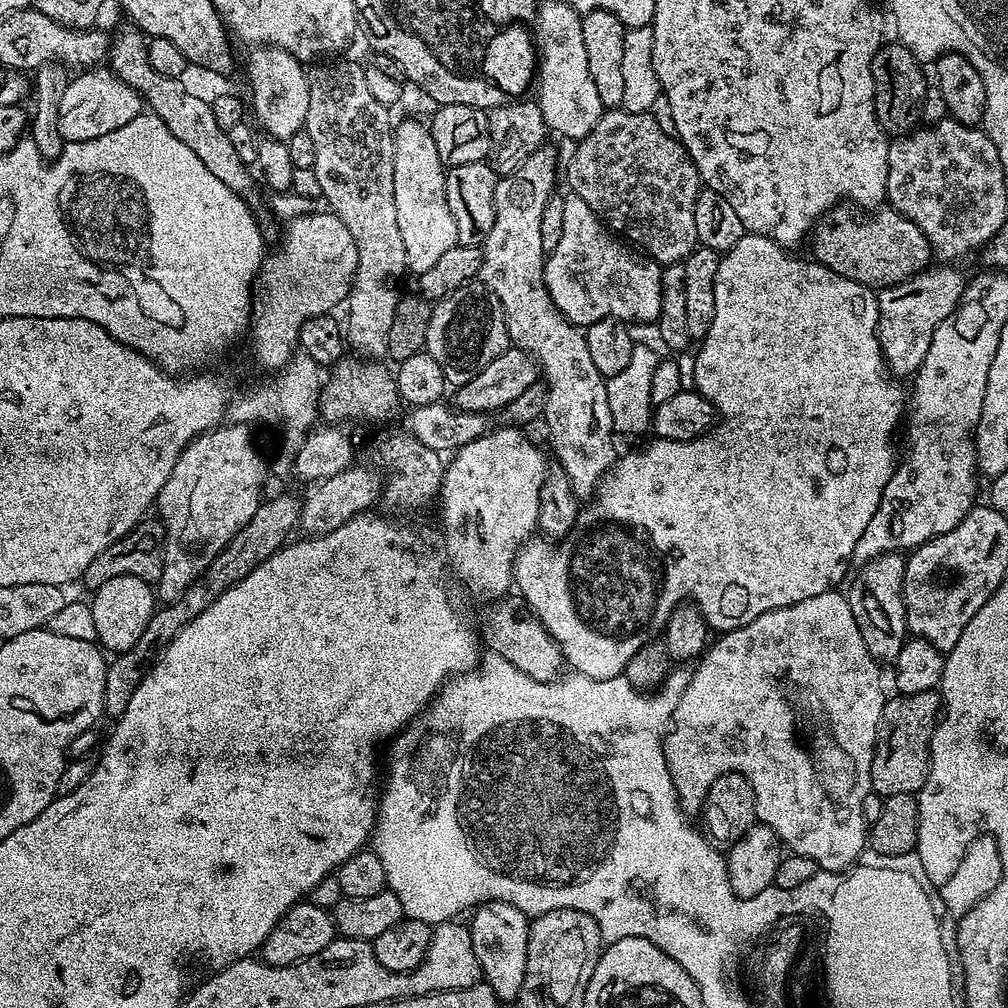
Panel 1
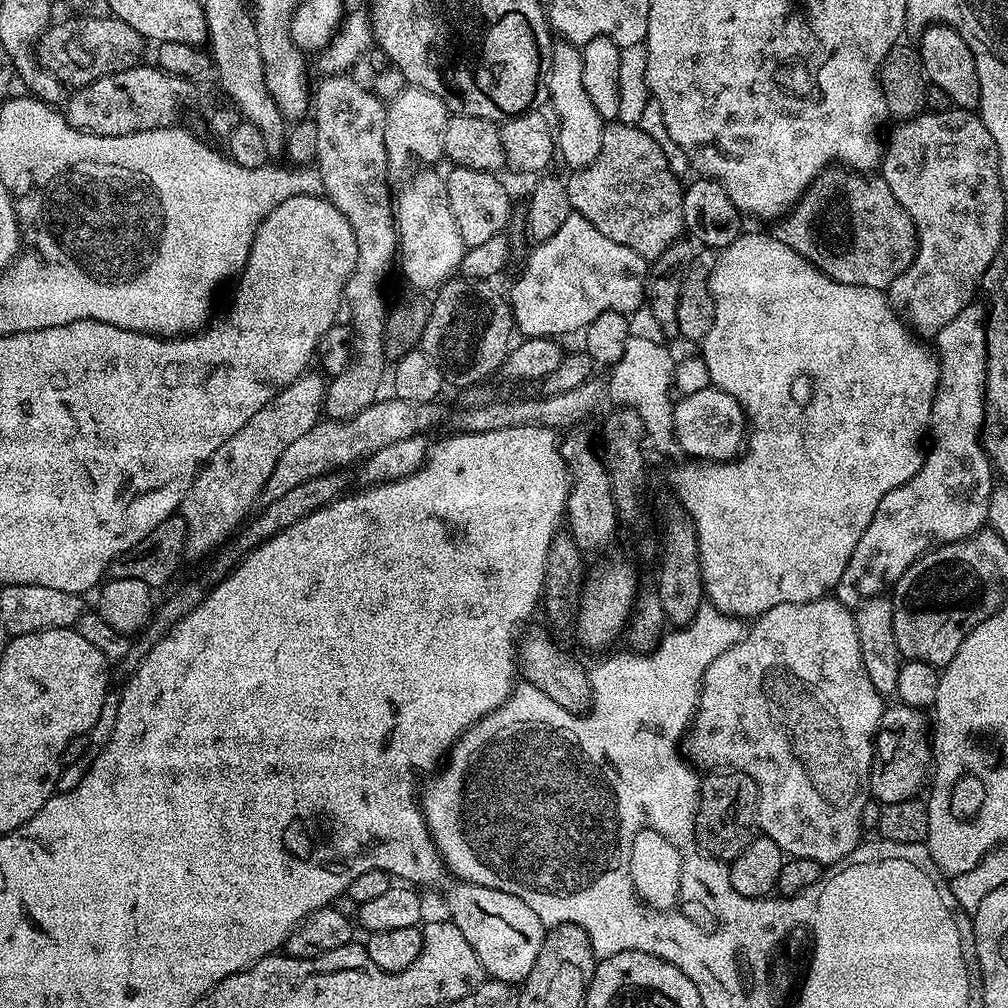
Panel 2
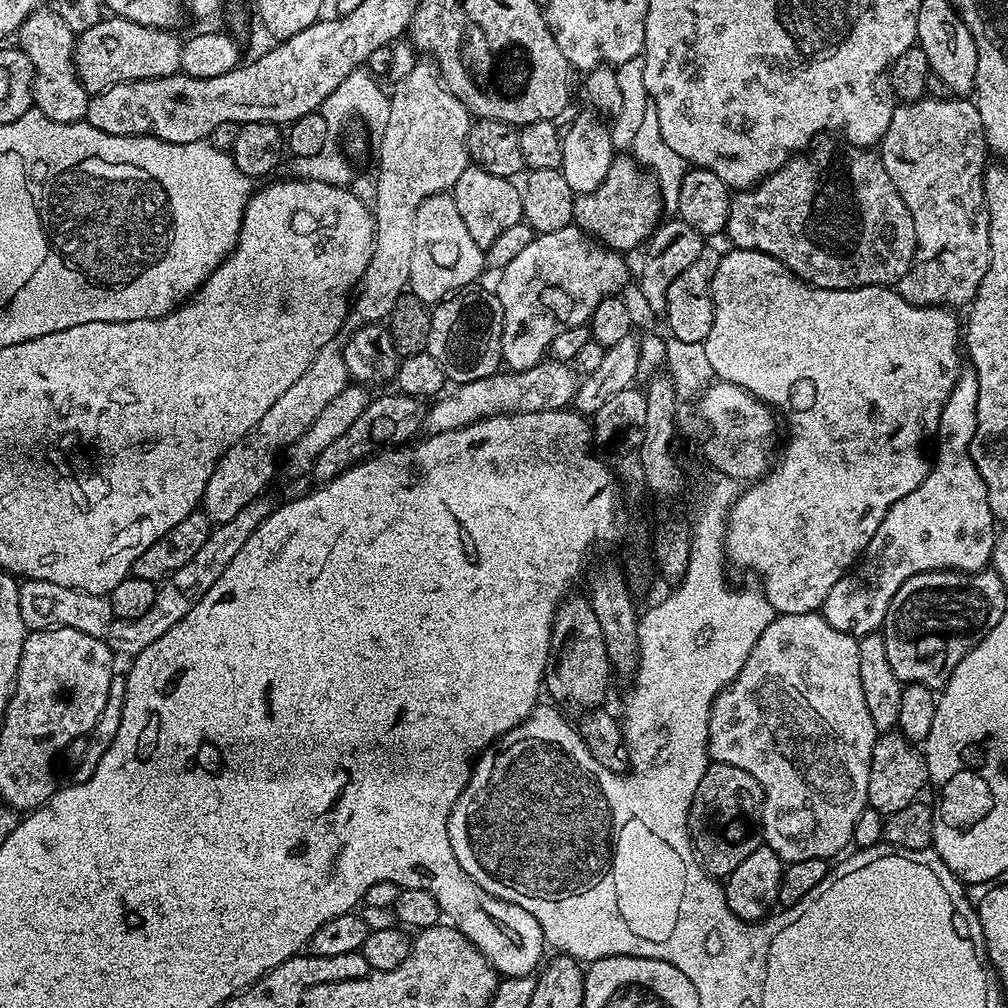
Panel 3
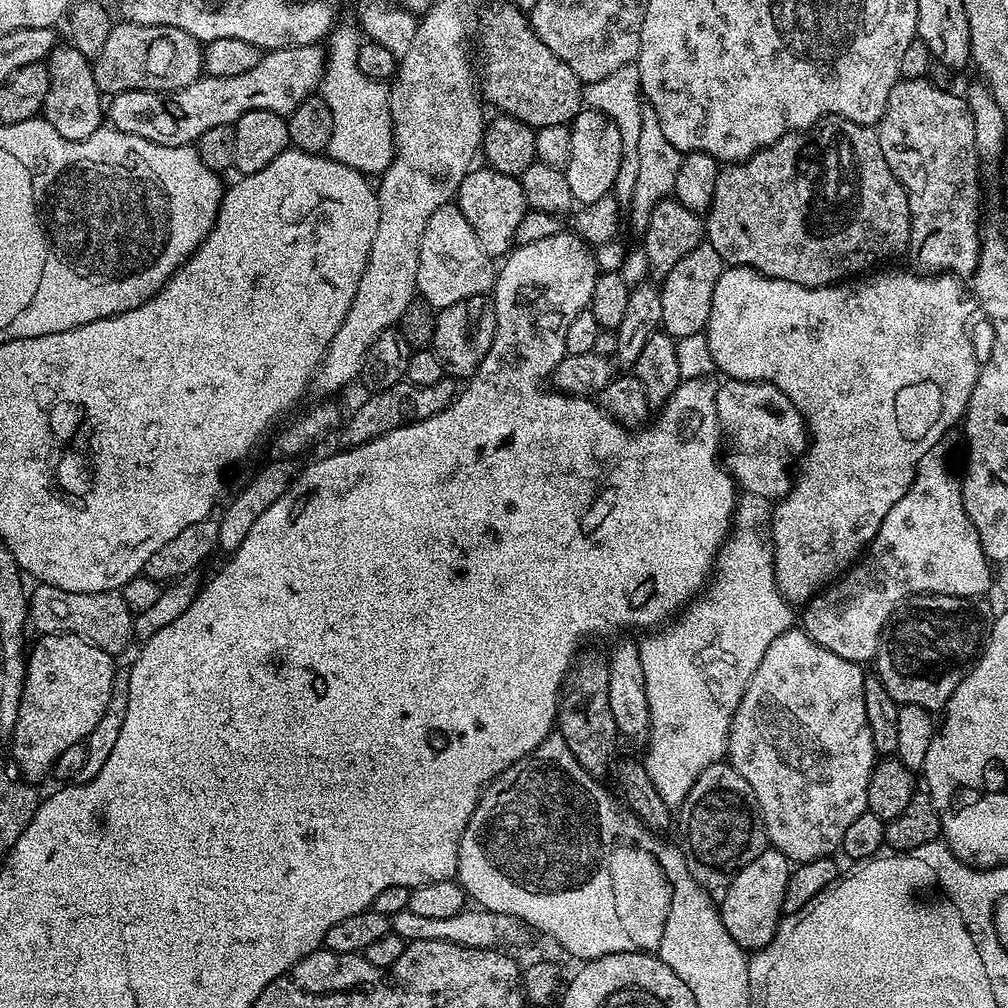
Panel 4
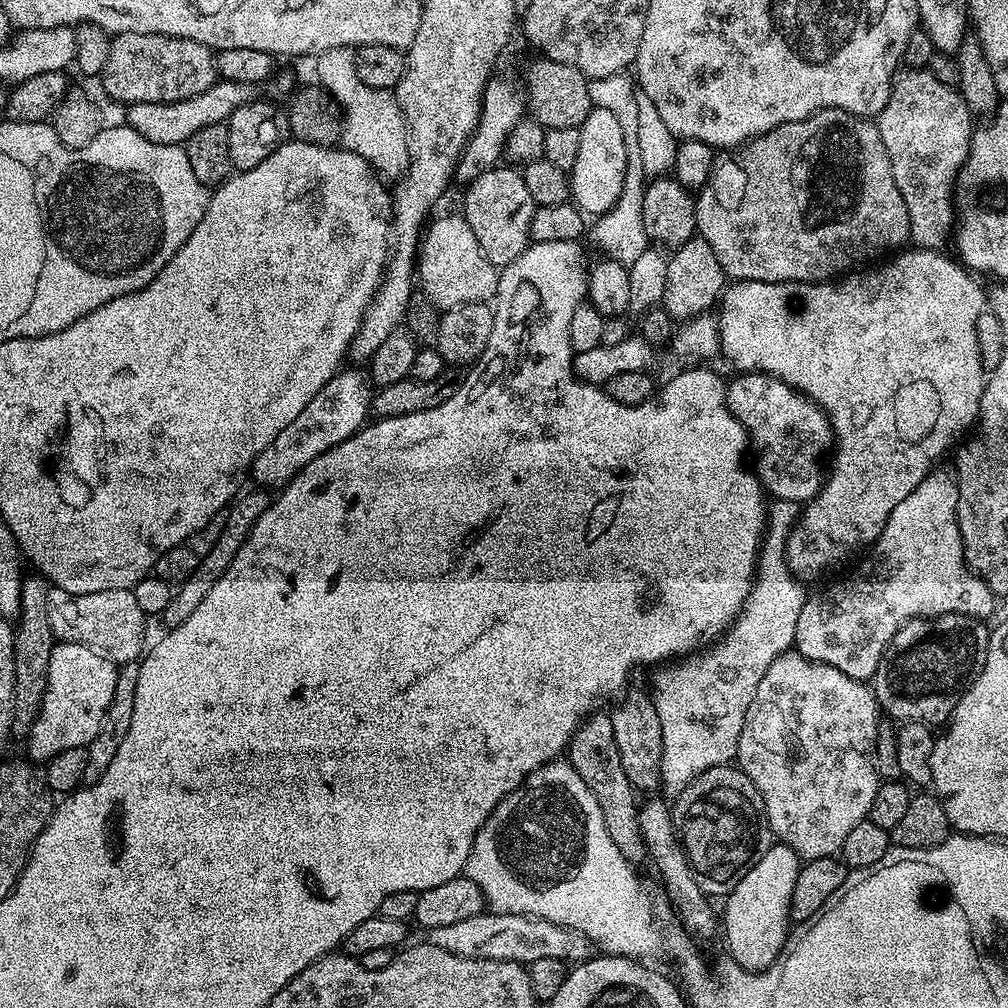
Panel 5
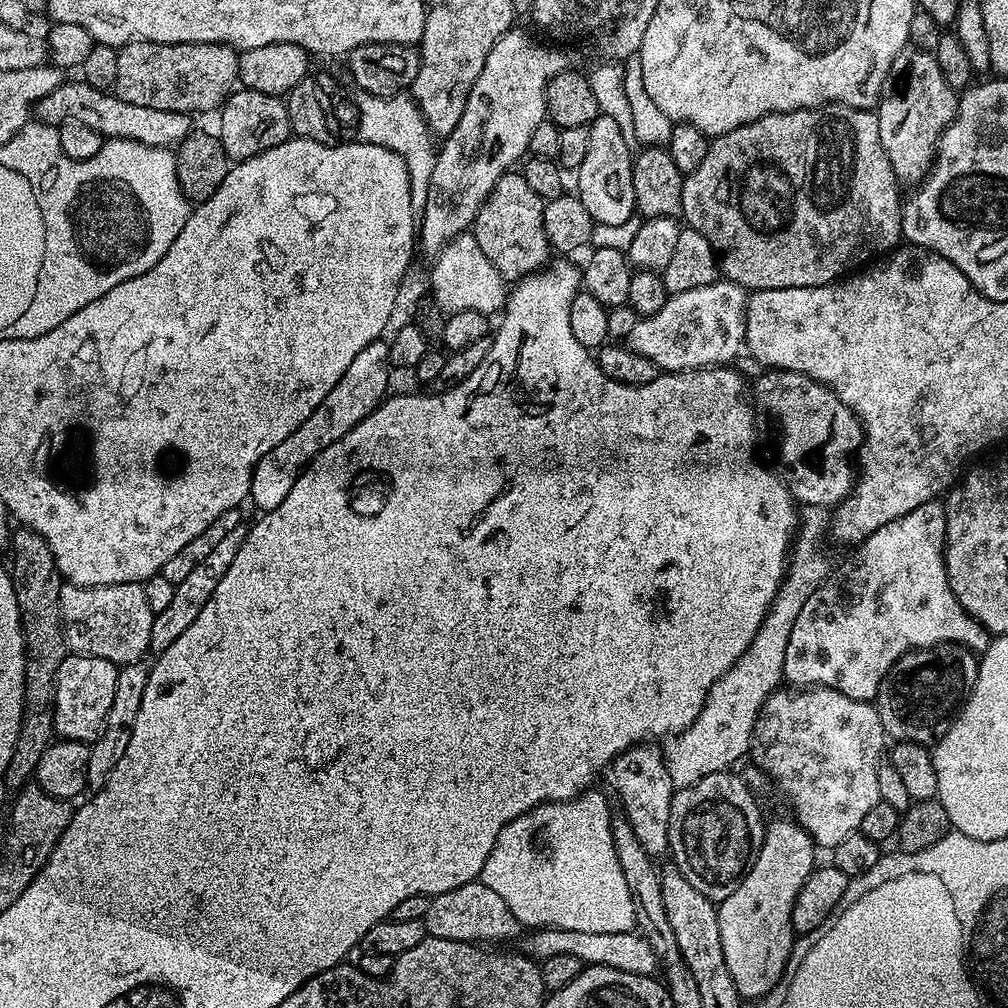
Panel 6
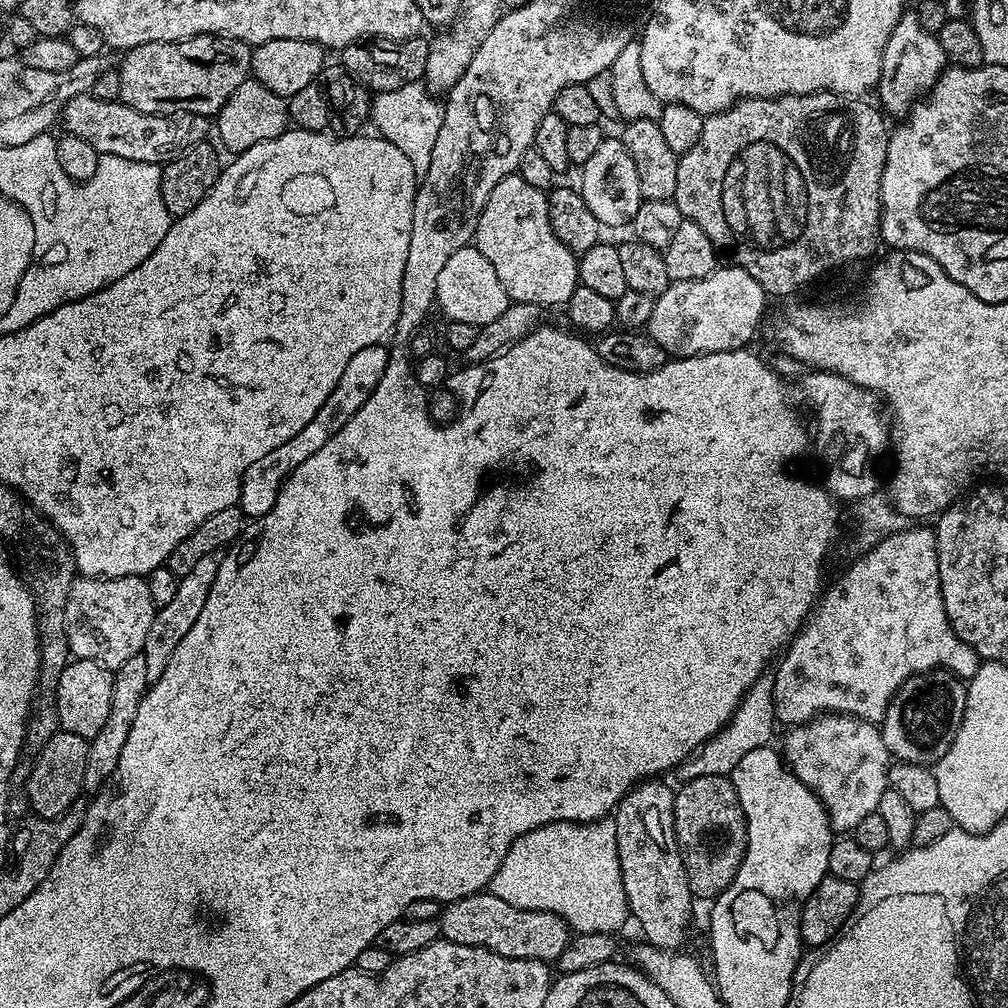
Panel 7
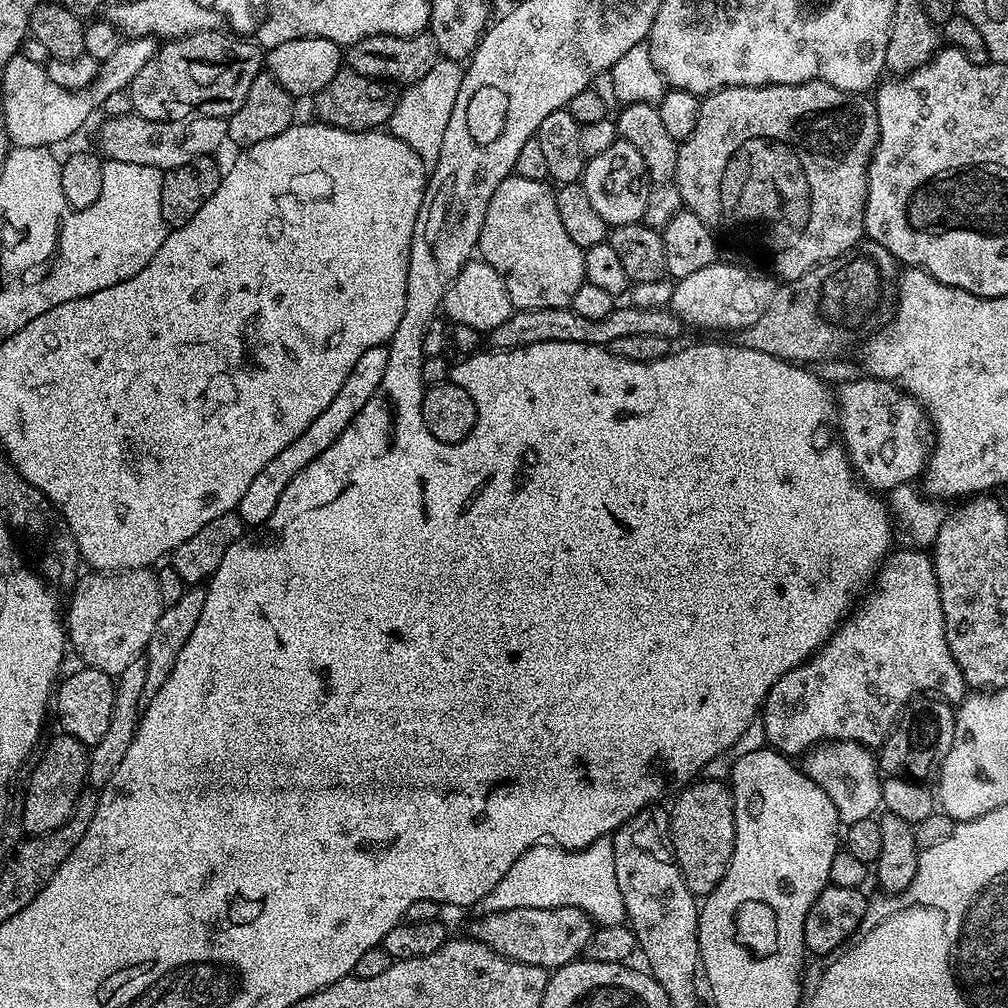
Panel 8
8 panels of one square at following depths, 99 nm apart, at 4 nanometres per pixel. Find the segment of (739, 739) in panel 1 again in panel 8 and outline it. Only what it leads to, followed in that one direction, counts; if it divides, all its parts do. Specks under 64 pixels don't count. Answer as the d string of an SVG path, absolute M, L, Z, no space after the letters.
M853 740L821 742L811 749L803 760L804 772L811 780L818 782L818 786L826 790L826 798L834 802L834 810L838 810L841 825L862 822L862 818L873 818L881 811L884 789L882 769L877 753L869 745Z

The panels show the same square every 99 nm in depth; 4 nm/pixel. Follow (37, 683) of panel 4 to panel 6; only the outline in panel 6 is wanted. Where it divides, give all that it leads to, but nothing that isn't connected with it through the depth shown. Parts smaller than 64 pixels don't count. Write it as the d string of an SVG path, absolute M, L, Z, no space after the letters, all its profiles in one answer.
M69 654L58 666L56 701L54 702L55 735L65 740L91 742L100 735L110 702L114 702L114 682L118 682L120 668L106 658Z

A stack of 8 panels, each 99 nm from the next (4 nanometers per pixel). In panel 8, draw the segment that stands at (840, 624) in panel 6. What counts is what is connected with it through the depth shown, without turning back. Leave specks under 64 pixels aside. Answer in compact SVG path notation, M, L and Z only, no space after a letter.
M908 546L905 552L895 552L885 559L871 581L870 591L863 597L864 605L862 600L817 652L782 674L770 690L762 709L762 723L765 741L777 752L796 758L796 755L799 757L817 744L830 740L883 745L909 701L939 684L939 695L943 699L963 701L966 695L964 674L946 642L942 598L931 555L912 546Z

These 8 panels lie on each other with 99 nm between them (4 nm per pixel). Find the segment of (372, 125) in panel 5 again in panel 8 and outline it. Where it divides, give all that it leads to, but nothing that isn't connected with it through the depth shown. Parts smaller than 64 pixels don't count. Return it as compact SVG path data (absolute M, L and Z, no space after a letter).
M437 60L434 70L418 82L407 85L404 93L399 93L396 109L388 119L386 128L391 135L397 136L406 146L410 146L422 159L425 165L432 166L442 150L442 138L457 101L458 90L462 84L465 69L455 60Z

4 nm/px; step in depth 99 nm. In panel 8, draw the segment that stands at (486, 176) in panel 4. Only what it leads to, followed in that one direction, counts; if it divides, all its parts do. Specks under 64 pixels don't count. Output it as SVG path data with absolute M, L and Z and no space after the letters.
M511 174L490 198L478 245L479 259L486 261L506 282L513 309L566 308L571 305L584 278L584 249L562 227L555 191L543 180Z

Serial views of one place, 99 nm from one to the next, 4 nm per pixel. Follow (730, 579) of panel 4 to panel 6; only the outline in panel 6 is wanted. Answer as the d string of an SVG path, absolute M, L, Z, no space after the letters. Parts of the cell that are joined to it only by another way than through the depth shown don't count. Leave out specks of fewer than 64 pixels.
M803 505L798 512L798 527L796 529L795 540L790 549L790 559L788 561L788 570L786 579L780 585L778 594L774 598L771 610L766 614L758 634L754 634L752 645L734 662L734 666L710 690L698 718L687 728L686 731L680 732L677 736L671 737L667 741L668 748L663 749L666 770L672 779L673 789L694 786L706 774L711 772L727 772L739 762L743 756L749 755L752 747L752 738L756 734L756 720L760 716L762 706L766 702L769 694L777 691L784 680L784 663L786 662L786 642L790 642L790 630L794 630L794 622L798 618L798 613L802 611L802 605L806 603L806 598L818 590L818 586L830 574L828 560L824 557L824 536L826 540L826 531L830 526L829 509L822 506Z

